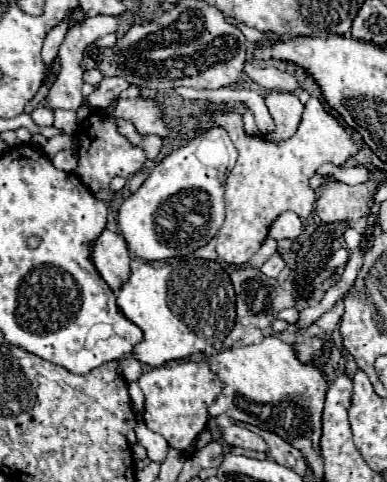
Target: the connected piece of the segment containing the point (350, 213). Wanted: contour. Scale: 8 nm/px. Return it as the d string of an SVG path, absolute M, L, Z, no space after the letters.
M327 180L315 202L317 216L323 222L357 222L369 214L369 186L349 186L339 180Z

